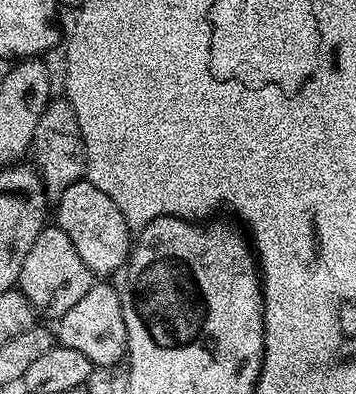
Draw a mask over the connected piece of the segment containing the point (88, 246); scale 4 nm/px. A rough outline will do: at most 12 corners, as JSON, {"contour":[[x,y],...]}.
{"contour":[[88,181],[57,195],[56,224],[91,274],[125,267],[132,228]]}

